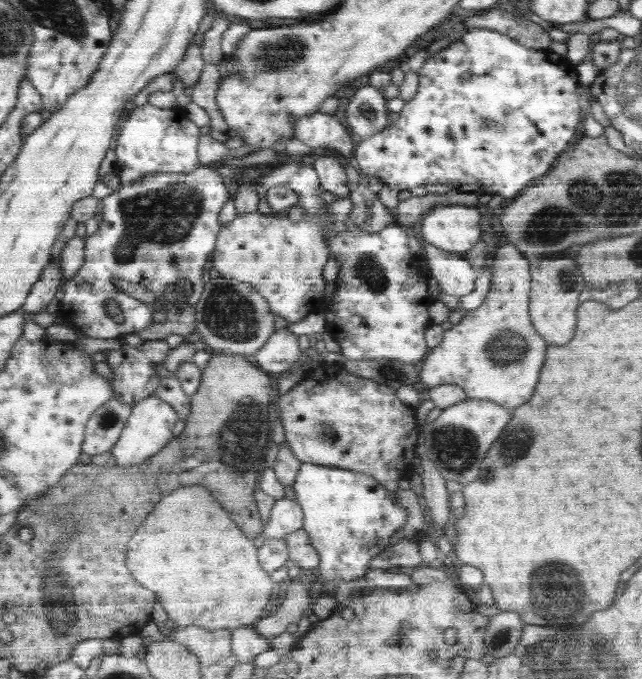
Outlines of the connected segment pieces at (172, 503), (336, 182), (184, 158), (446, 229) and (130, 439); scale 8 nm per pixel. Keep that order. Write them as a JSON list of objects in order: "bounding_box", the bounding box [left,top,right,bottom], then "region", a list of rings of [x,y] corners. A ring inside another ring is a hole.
[{"bounding_box":[132,486,274,630],"region":[[[204,486],[176,489],[156,504],[156,512],[144,520],[144,528],[132,540],[132,576],[144,588],[156,592],[158,602],[164,606],[171,627],[197,626],[208,630],[234,629],[252,626],[260,612],[270,602],[274,582],[268,572],[258,564],[256,546],[229,516],[218,497]]]},{"bounding_box":[313,155,352,200],"region":[[[330,155],[316,156],[314,159],[313,166],[319,175],[321,191],[330,192],[338,200],[348,198],[352,191],[347,185],[345,163]]]},{"bounding_box":[114,103,200,187],"region":[[[182,103],[172,109],[146,104],[129,111],[114,142],[115,173],[119,187],[126,187],[145,175],[156,172],[190,173],[200,167],[196,152],[200,127],[187,116],[188,112]]]},{"bounding_box":[422,204,480,253],"region":[[[451,204],[429,210],[422,222],[422,235],[438,248],[463,253],[480,241],[480,214],[476,206]]]},{"bounding_box":[111,395,178,468],"region":[[[150,395],[147,399],[136,403],[123,428],[119,442],[112,450],[113,459],[111,462],[119,468],[142,465],[156,453],[162,451],[168,442],[175,439],[172,428],[178,420],[174,406],[163,401],[160,397]]]}]

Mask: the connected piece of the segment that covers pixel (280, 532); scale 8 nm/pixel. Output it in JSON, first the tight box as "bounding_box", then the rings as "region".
{"bounding_box":[264,497,303,538],"region":[[[284,497],[273,504],[264,530],[267,538],[286,538],[289,534],[302,529],[303,512],[296,499]]]}

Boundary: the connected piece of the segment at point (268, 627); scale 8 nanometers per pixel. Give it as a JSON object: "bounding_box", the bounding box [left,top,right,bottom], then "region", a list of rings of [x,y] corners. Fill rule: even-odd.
{"bounding_box":[253,580,314,639],"region":[[[307,580],[288,581],[288,585],[287,592],[281,594],[272,612],[253,626],[255,632],[266,639],[287,632],[288,625],[302,620],[304,612],[314,601],[308,593]]]}

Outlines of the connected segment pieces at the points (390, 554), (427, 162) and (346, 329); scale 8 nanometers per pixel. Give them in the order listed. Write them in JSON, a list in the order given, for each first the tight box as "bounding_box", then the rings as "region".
[{"bounding_box":[368,538,427,570],"region":[[[404,538],[390,546],[390,548],[385,548],[382,554],[377,554],[374,558],[371,558],[368,567],[370,569],[378,568],[380,570],[388,570],[403,566],[406,568],[425,565],[427,564],[420,557],[419,542]]]},{"bounding_box":[354,28,582,200],"region":[[[489,28],[470,29],[463,35],[458,36],[446,48],[430,54],[422,67],[417,70],[417,73],[419,74],[417,93],[403,106],[403,109],[399,112],[399,119],[396,122],[391,122],[388,127],[380,132],[362,140],[354,150],[354,158],[356,158],[361,174],[374,175],[384,185],[390,186],[398,192],[403,190],[417,192],[418,189],[428,184],[439,183],[448,185],[450,189],[459,192],[478,193],[482,198],[493,195],[500,195],[504,197],[504,200],[516,198],[524,188],[528,188],[528,184],[534,178],[546,175],[546,172],[552,166],[552,162],[558,158],[558,154],[560,152],[564,153],[568,142],[574,138],[576,126],[582,120],[581,108],[578,106],[578,96],[576,96],[578,74],[574,70],[574,62],[570,64],[566,58],[562,58],[562,56],[548,50],[528,50],[509,36],[504,36]]]},{"bounding_box":[324,223,438,360],"region":[[[394,223],[376,234],[347,229],[338,234],[331,234],[327,240],[331,256],[339,262],[340,268],[337,278],[338,290],[324,309],[325,330],[338,342],[342,354],[350,360],[422,360],[428,352],[424,332],[432,324],[428,306],[435,306],[438,301],[428,296],[425,269],[419,266],[418,260],[414,262],[414,256],[408,248],[408,234],[402,230],[402,226]]]}]

